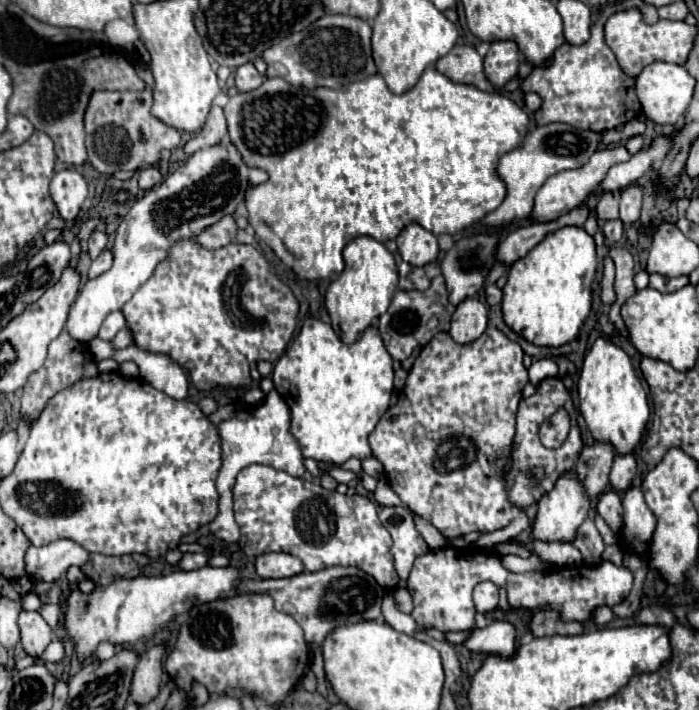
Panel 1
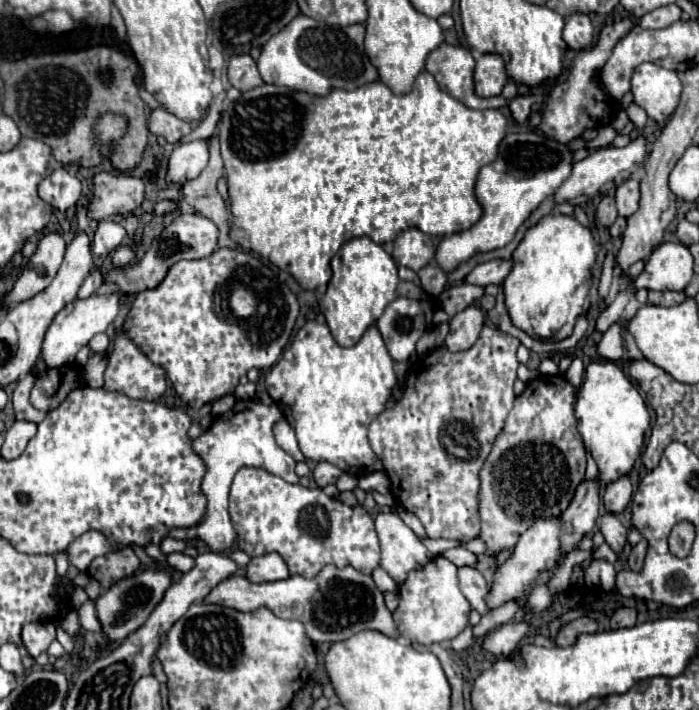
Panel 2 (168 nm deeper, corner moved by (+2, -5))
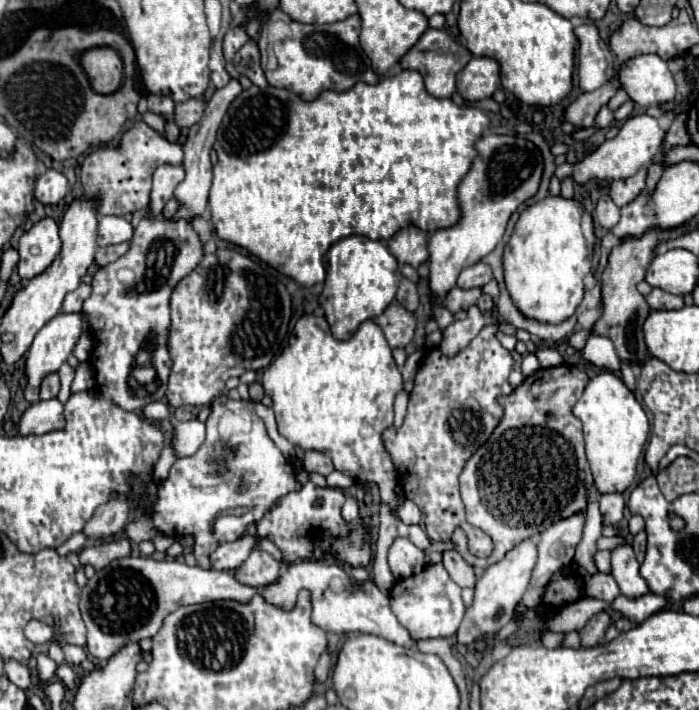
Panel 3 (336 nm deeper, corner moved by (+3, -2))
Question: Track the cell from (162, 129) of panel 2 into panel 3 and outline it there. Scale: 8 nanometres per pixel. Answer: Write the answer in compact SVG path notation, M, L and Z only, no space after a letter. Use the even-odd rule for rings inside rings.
M191 98L191 100L181 102L181 104L175 106L173 122L179 128L189 128L195 122L199 122L199 118L203 116L203 110L205 110L205 100L203 98Z

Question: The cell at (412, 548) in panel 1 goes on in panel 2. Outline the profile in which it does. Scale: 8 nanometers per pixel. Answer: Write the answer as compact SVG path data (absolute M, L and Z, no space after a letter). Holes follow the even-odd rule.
M380 513L376 517L376 531L382 543L380 567L398 585L410 571L426 565L432 559L432 553L396 513Z

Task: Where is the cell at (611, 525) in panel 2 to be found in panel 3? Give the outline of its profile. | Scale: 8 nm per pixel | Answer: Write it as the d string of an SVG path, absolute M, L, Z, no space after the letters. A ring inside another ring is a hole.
M631 546L615 548L611 566L613 566L613 578L617 580L623 596L633 600L633 598L641 598L649 592L647 582L639 574L639 562L637 562Z

